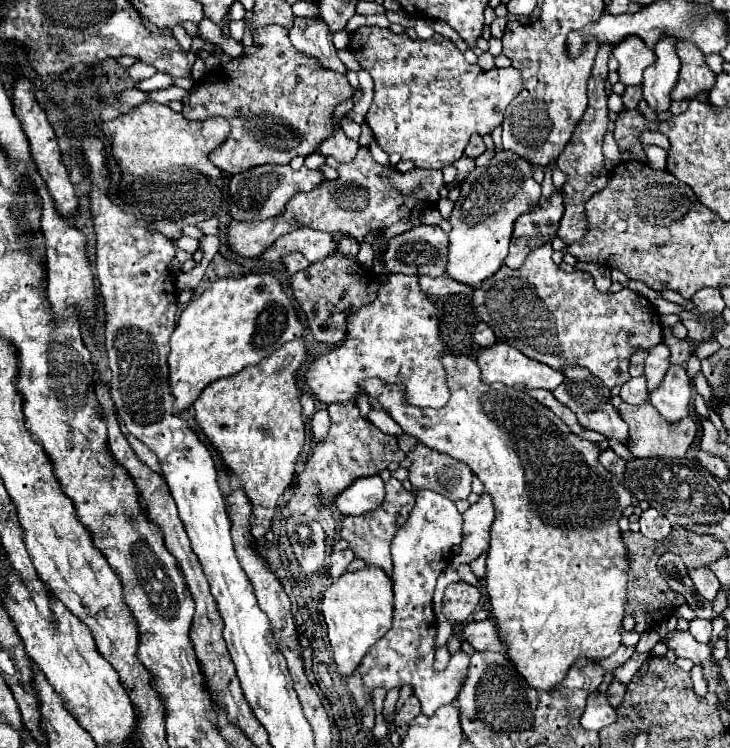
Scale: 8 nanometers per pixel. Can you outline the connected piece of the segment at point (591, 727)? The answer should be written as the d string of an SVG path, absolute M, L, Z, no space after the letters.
M594 693L588 697L586 709L580 717L580 723L588 731L600 731L602 727L608 727L616 721L616 711L608 705L606 697L602 693Z

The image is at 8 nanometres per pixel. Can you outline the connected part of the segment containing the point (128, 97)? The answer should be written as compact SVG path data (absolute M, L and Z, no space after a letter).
M126 89L126 91L120 93L120 101L136 107L136 105L146 103L148 101L148 95L144 91L140 91L140 89Z

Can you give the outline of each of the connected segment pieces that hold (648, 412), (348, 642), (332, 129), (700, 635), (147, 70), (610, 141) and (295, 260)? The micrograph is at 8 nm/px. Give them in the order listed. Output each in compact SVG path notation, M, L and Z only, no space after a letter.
M642 403L642 405L620 405L620 415L622 419L628 423L630 427L630 451L634 453L634 457L670 457L670 459L682 459L686 455L686 451L690 449L690 445L696 439L698 433L698 423L694 417L684 417L676 423L668 423L666 419L662 419L658 415L658 411L650 405L650 403Z
M378 567L346 571L324 593L322 615L328 625L328 639L334 651L334 661L342 675L352 675L366 651L386 635L392 625L392 583Z
M268 25L268 27L258 29L254 33L254 43L262 45L262 49L258 53L232 59L230 63L218 65L216 69L208 71L202 77L202 81L196 83L196 93L182 99L182 103L184 103L182 115L184 117L208 119L208 117L218 115L230 123L230 127L232 127L230 137L224 141L224 145L220 149L210 153L210 161L228 175L242 173L250 167L264 165L264 163L288 165L290 159L296 157L296 153L302 157L308 157L310 153L314 153L314 149L322 141L326 141L328 137L332 137L336 133L334 109L354 95L352 85L348 83L348 79L342 73L336 73L330 69L320 69L316 59L300 55L290 45L288 31L284 27Z
M692 619L688 633L700 641L700 643L708 643L710 641L710 633L712 633L712 621L708 619Z
M136 61L132 67L128 67L126 69L128 71L128 75L132 77L132 79L136 79L136 81L142 81L142 79L148 79L148 77L152 77L156 71L154 71L154 67L150 67L150 65L146 65L146 63L142 63L142 61Z
M608 131L608 135L604 137L604 157L608 159L608 161L612 161L614 165L618 165L622 159L620 159L620 151L618 151L618 147L616 147L616 141L614 141L614 137L612 137L612 133Z
M294 251L294 253L286 255L286 257L282 257L282 265L284 265L284 269L286 269L290 275L294 275L294 273L298 273L300 269L308 267L308 261L306 261L298 251Z

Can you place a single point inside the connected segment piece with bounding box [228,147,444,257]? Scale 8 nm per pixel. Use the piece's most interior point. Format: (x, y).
(366, 197)

